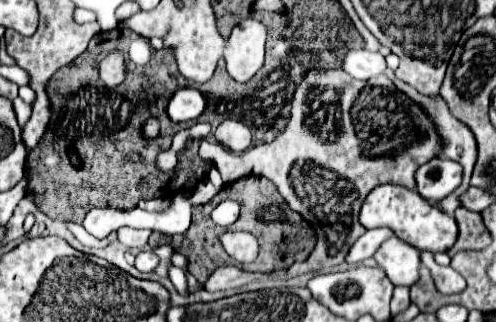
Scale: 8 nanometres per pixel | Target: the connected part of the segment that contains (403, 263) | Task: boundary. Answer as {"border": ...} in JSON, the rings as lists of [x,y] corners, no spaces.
{"border":[[[392,237],[380,245],[374,259],[382,267],[394,285],[412,287],[420,279],[420,251],[406,245],[402,239]]]}

